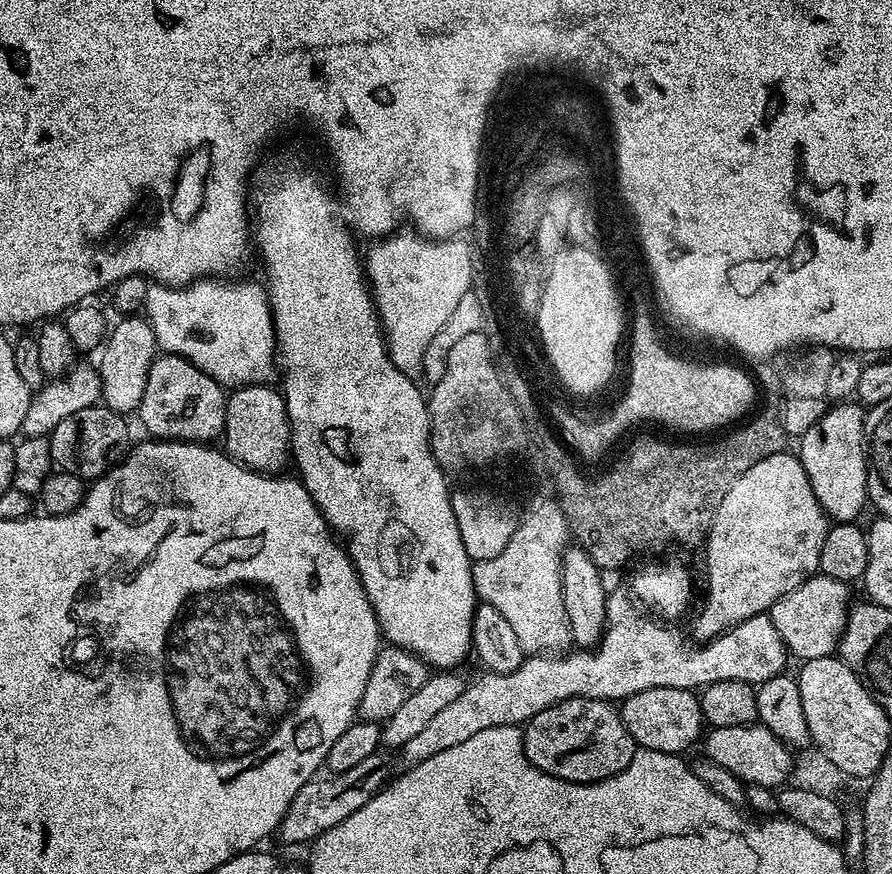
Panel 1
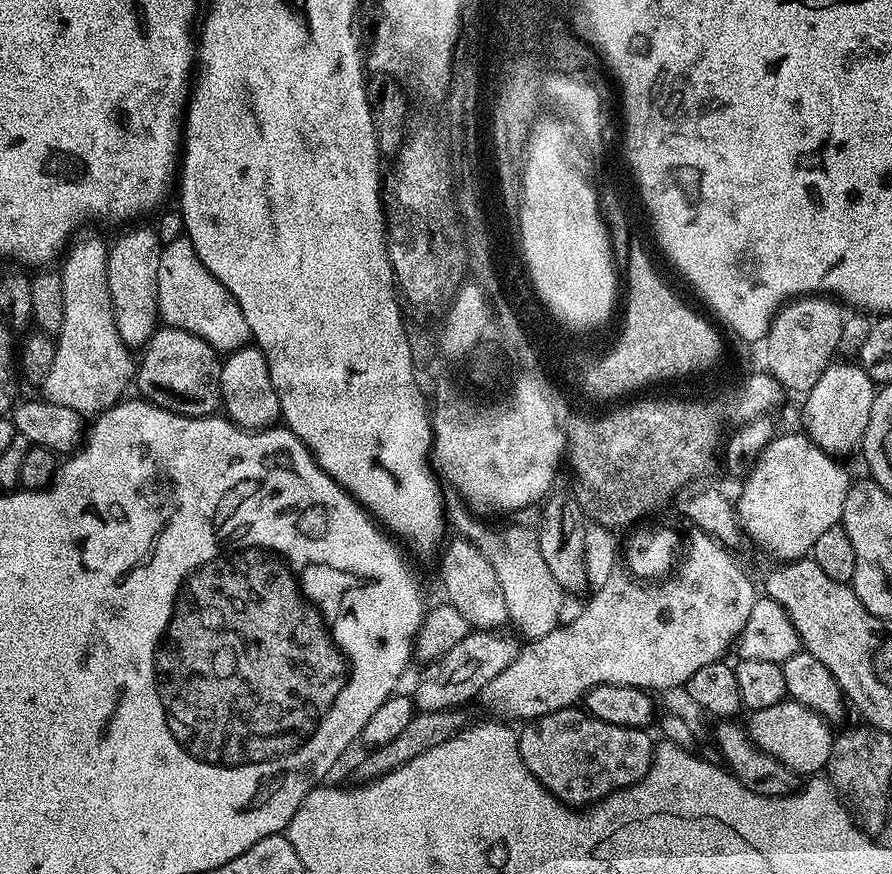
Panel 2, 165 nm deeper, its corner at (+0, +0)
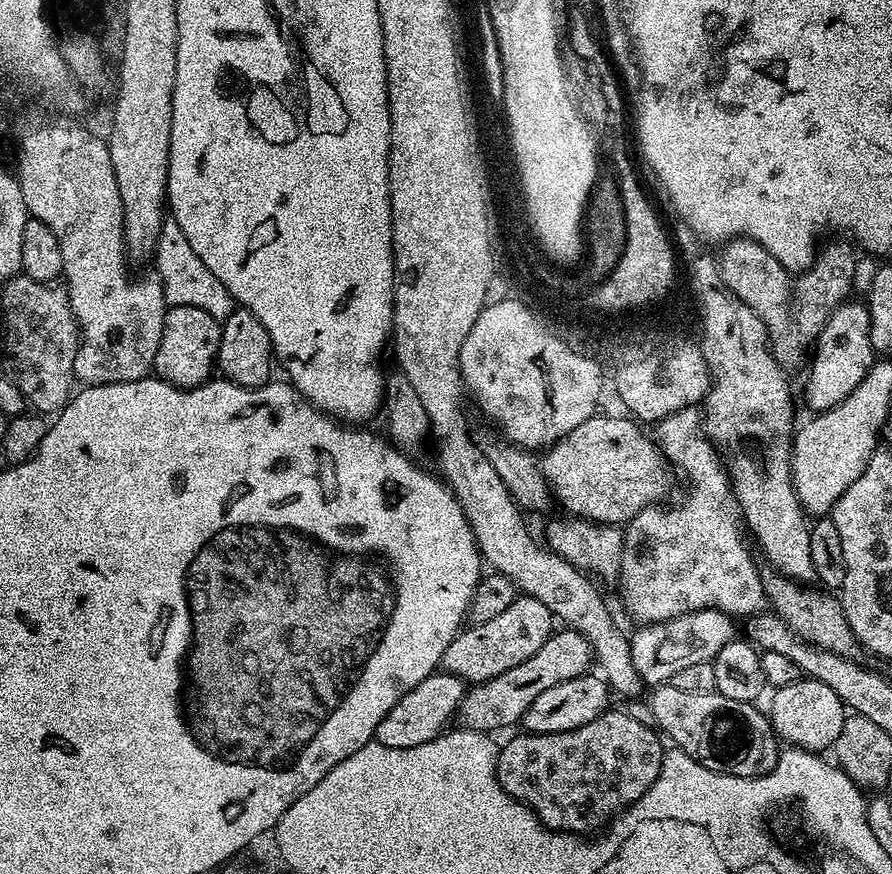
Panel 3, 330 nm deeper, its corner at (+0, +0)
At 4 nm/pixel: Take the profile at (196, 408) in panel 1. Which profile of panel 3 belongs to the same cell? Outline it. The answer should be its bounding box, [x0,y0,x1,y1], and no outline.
[154,306,221,388]

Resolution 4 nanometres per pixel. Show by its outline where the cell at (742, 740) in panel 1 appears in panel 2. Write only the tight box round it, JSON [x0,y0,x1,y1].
[746,698,834,778]

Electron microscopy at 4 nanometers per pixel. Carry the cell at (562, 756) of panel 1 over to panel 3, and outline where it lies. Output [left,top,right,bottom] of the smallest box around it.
[496,710,666,834]

